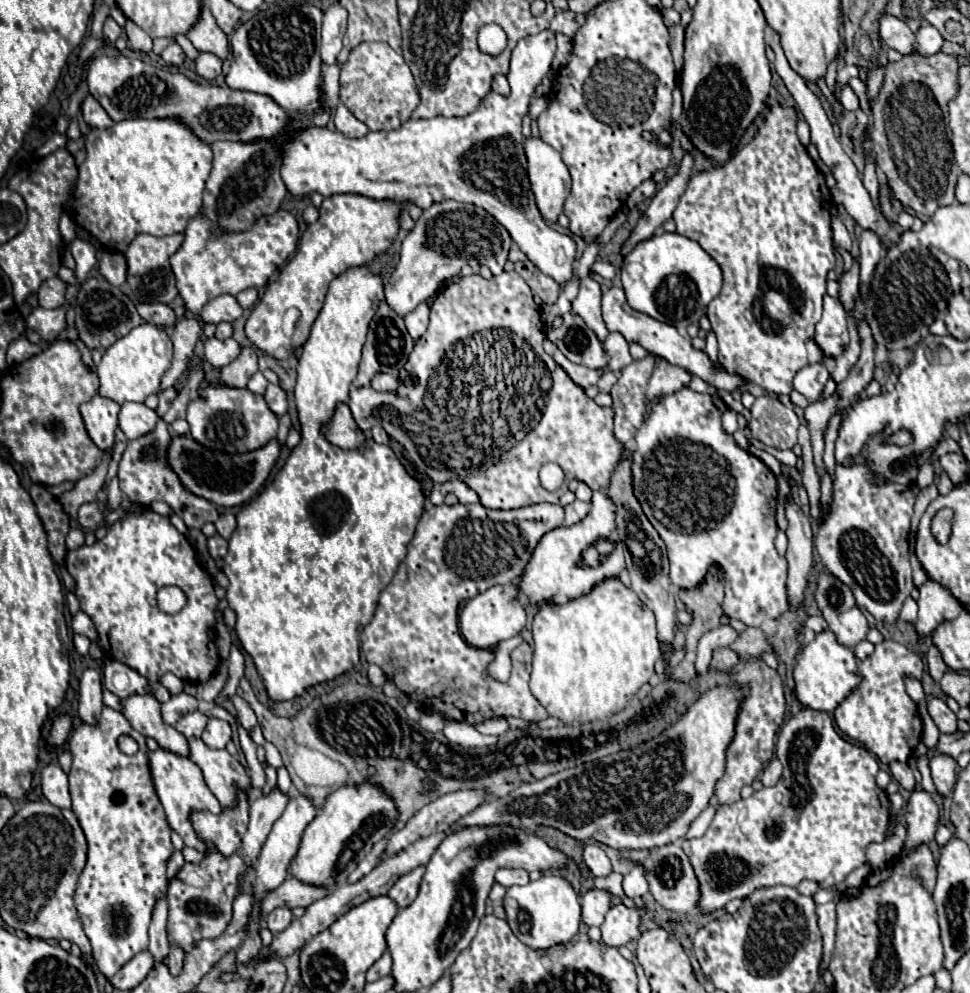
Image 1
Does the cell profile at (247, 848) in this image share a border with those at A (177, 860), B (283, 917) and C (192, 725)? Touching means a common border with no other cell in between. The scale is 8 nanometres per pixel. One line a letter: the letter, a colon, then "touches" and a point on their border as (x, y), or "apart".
A: apart
B: apart
C: apart

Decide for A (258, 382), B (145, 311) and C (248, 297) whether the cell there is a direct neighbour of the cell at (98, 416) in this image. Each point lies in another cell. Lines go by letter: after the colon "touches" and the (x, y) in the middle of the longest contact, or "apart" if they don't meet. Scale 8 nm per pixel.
A: apart
B: apart
C: apart

